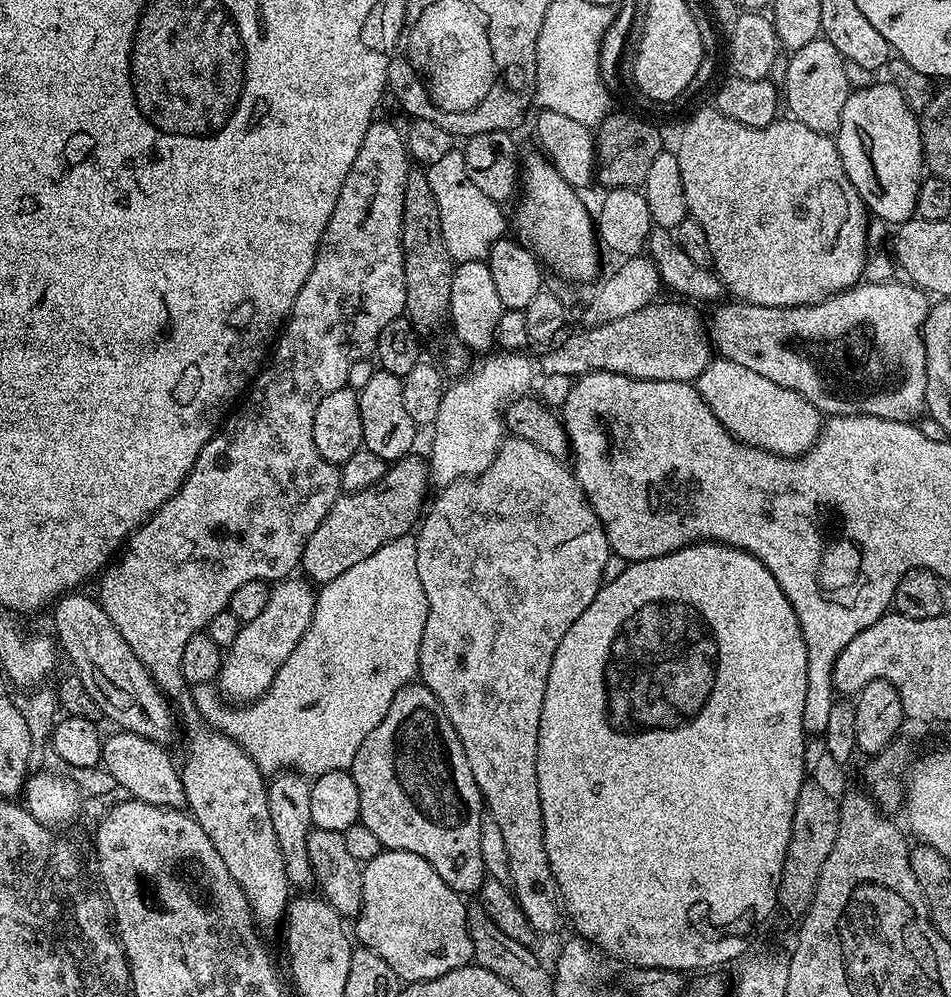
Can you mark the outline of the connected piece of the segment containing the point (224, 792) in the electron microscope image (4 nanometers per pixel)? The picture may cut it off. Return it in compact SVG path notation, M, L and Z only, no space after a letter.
M377 119L368 127L366 138L362 138L362 150L358 150L358 158L354 158L354 166L350 166L350 174L346 174L346 182L342 182L338 202L334 202L334 214L330 214L330 222L326 222L326 230L320 239L320 248L316 251L314 270L310 270L310 278L306 278L306 286L302 286L302 290L298 290L298 298L294 298L292 312L288 315L288 319L275 341L274 351L270 356L273 364L270 365L271 363L269 363L253 379L250 385L252 397L248 401L246 401L247 399L243 401L243 404L245 403L244 408L237 407L225 419L222 430L217 431L212 441L204 447L198 462L192 468L192 473L185 478L184 485L142 527L136 529L128 537L122 551L103 569L102 575L99 577L99 580L101 580L98 601L106 614L109 615L110 622L118 628L118 633L122 634L130 649L134 650L134 654L145 664L145 668L153 676L154 682L171 701L172 708L178 710L180 716L181 714L184 715L184 724L188 727L188 749L184 752L184 764L182 760L178 771L182 778L184 802L187 811L196 819L198 826L202 826L202 830L206 830L210 842L214 842L214 850L218 850L222 862L226 862L226 870L230 870L230 878L234 878L234 882L238 882L238 886L246 894L248 907L252 909L252 919L260 926L263 926L263 924L276 924L279 920L281 923L285 919L290 899L290 885L286 878L286 866L282 858L282 850L278 846L278 838L274 838L274 826L270 823L266 778L260 771L260 767L234 741L220 735L215 728L211 728L209 724L205 724L200 719L200 712L196 709L196 703L192 701L189 685L185 684L184 676L180 673L182 653L186 650L186 642L190 642L190 638L194 638L194 634L207 629L210 618L214 618L214 614L227 609L230 594L234 594L234 590L238 590L238 586L242 586L242 582L254 582L255 580L275 582L293 575L300 568L300 559L310 534L314 534L314 530L318 530L322 518L326 518L330 506L334 506L334 502L342 494L339 467L326 462L326 458L322 458L322 454L318 454L318 446L314 446L314 413L318 411L318 402L322 402L322 398L326 398L326 394L334 394L334 390L347 385L350 366L354 366L354 362L369 359L375 353L376 339L381 330L386 326L390 326L390 322L394 322L394 318L405 315L406 312L404 251L402 250L402 238L400 237L402 234L404 187L410 171L410 157L405 139L406 136L403 131L399 132L394 125L387 124L384 120Z

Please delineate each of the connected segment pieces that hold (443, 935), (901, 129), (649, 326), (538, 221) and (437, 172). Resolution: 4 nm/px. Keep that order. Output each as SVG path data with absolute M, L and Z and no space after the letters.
M381 850L378 858L363 865L363 869L362 906L360 915L354 920L355 939L360 939L363 947L369 948L378 954L378 958L382 958L382 962L389 964L401 981L433 980L450 970L465 968L473 963L465 897L446 886L446 882L438 878L438 870L434 870L426 858L418 858L418 854L409 852Z
M873 82L849 91L846 106L842 106L840 126L834 133L838 154L850 182L864 200L864 207L873 217L882 219L889 226L899 226L916 216L916 203L920 182L926 172L924 140L920 137L920 122L917 113L906 106L906 98L891 82Z
M682 300L662 301L647 304L641 310L623 315L622 318L611 320L608 323L584 328L582 329L584 331L568 337L564 342L559 341L555 345L556 350L554 350L555 348L549 349L550 352L541 358L540 364L538 360L539 371L546 376L566 374L573 378L579 378L588 372L605 371L624 373L640 380L670 380L688 383L697 381L703 372L705 375L712 361L712 354L710 354L712 346L708 341L705 325L703 328L702 320L691 303Z
M533 150L525 160L523 157L518 168L518 184L519 187L524 187L524 193L516 204L515 239L528 248L549 273L557 272L568 280L594 279L596 271L600 268L600 256L596 253L598 237L593 213L591 211L588 213L584 209L584 204L580 201L581 193L572 188L570 182L562 178L562 174L558 174L556 167L548 161L547 155L536 150Z
M450 151L438 162L427 165L426 175L430 190L434 190L434 198L438 202L438 214L442 218L442 238L453 261L487 261L492 245L505 233L504 218L500 214L501 205L478 190L478 186L474 186L464 165L463 151Z

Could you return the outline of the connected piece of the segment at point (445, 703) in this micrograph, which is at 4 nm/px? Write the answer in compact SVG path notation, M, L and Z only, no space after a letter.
M515 438L505 439L485 472L475 478L456 480L439 494L441 496L436 501L435 499L431 501L415 533L418 578L422 582L422 590L426 590L428 603L426 630L422 630L418 676L424 687L432 691L434 698L438 698L446 718L450 718L454 730L460 735L460 741L466 750L466 758L470 762L470 770L474 774L474 782L478 782L478 790L484 798L487 815L494 822L498 822L498 830L502 830L502 839L506 841L506 854L510 858L512 879L510 891L515 896L518 906L522 906L522 914L526 914L533 933L556 932L560 928L560 916L562 920L562 897L557 889L554 874L550 870L550 858L546 858L542 802L538 794L536 773L538 726L542 716L542 698L546 694L546 678L550 674L550 662L554 658L554 650L558 650L558 642L562 642L566 630L574 626L574 618L578 618L578 614L582 614L582 610L586 610L586 606L594 602L598 590L604 584L602 570L610 554L608 539L598 514L594 514L594 510L588 505L582 486L576 481L575 471L570 470L565 461L550 458L546 450L538 450L534 442Z

